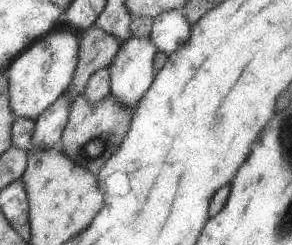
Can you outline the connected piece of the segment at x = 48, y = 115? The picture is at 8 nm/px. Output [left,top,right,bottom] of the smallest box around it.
[28,92,71,150]

